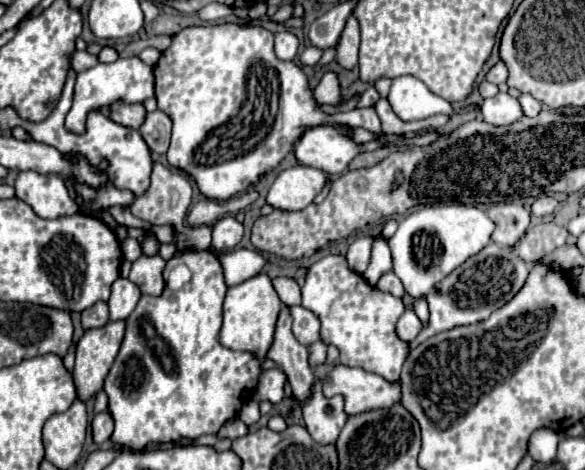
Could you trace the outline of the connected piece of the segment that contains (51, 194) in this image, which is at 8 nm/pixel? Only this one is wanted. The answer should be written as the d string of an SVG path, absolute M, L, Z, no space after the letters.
M20 172L16 178L16 196L24 200L40 218L62 218L78 214L78 204L68 196L68 188L58 174Z

